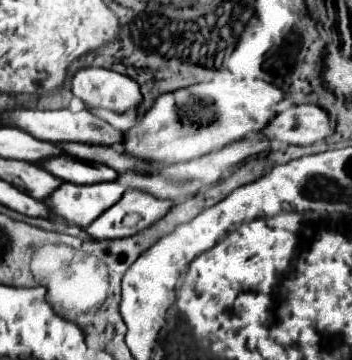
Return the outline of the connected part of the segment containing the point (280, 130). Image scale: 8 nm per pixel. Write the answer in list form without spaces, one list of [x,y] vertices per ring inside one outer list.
[[[315,104],[291,106],[263,130],[267,138],[287,144],[315,144],[335,132],[335,118]]]

